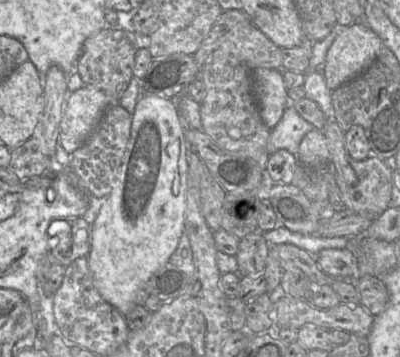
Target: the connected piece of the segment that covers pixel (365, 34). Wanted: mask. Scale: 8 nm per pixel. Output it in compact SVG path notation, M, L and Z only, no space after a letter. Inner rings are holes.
M353 23L334 40L324 63L327 87L333 91L362 73L377 57L383 42L363 23Z

